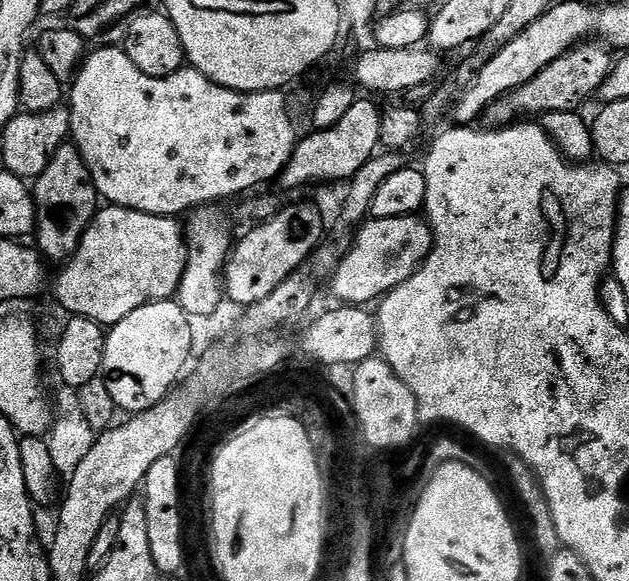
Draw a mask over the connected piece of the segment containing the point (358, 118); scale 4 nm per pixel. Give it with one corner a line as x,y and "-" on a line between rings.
358,98
347,110
347,114
333,128
310,131
310,136
302,135
297,141
293,157
287,162
285,169
281,171
279,184
285,188
305,188
308,184
329,184
332,180
349,182
357,171
363,169
366,162
372,159
378,149
381,148
381,121
382,109
377,109
369,98

